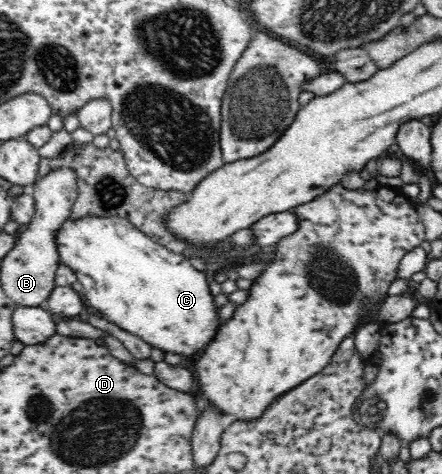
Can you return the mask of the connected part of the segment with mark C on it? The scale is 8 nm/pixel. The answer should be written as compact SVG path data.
M86 216L80 219L68 218L57 231L57 252L62 265L68 265L83 287L82 297L104 317L120 329L142 338L148 345L166 353L194 355L206 347L222 325L216 304L210 292L210 274L196 269L190 263L188 254L179 254L148 237L136 229L127 219Z

